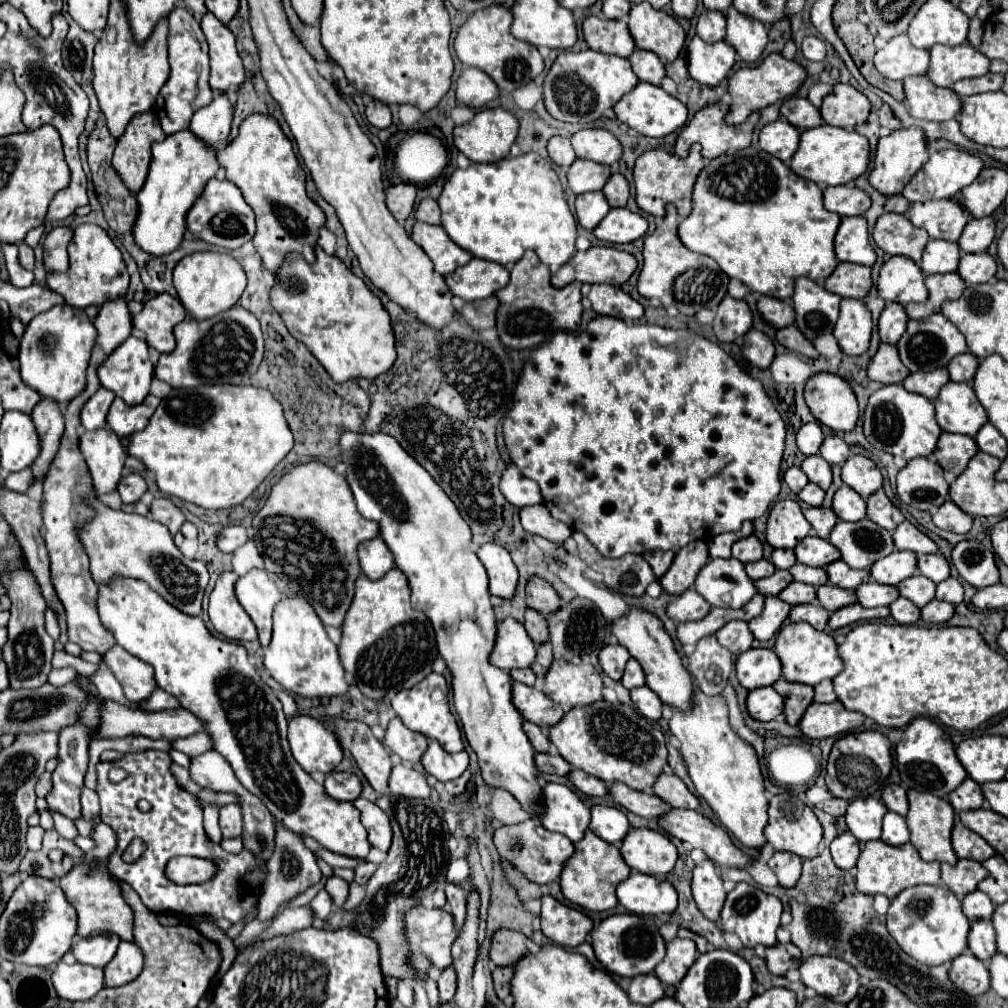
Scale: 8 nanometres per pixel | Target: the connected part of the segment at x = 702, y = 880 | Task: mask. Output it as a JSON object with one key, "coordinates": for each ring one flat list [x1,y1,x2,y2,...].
{"coordinates":[[711,859,695,865,693,871,693,899,699,907,699,911,711,919,719,921,719,913,723,909,725,901,725,889,721,877,715,873,715,865]]}

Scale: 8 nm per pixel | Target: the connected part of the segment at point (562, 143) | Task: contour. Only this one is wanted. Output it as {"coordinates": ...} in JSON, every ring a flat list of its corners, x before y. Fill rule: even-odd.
{"coordinates":[[553,137,547,145,547,151,549,151,551,161,561,167,569,167,577,159,577,155,571,147,571,141,567,137]]}

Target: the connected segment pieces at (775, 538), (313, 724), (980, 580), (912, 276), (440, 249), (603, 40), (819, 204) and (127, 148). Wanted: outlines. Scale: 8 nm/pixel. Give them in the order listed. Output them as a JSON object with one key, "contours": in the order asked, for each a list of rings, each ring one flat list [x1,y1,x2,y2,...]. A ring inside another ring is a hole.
{"contours":[[[785,499,777,501,769,513,765,539,771,547,793,549,803,537,811,533,811,525,803,517,803,511,797,501]],[[309,715,289,719,289,745,295,761,307,773,331,773,343,759,343,749,335,735,319,719]],[[961,541,951,551,951,565,975,589,999,583,999,571,991,551,979,547,977,541]],[[889,257,877,279,877,295,887,303,923,303,927,299,925,275,907,257]],[[417,221,409,237,427,253,427,257,433,261,433,269,439,275,447,275,455,271,455,267,471,261,471,253,453,243,441,225,427,225]],[[585,17,583,21,583,37,589,49,609,55,627,57,635,51,635,41,629,35,627,21,609,21,603,17]],[[747,147,705,161,693,187,693,209,689,217,679,223,677,233,689,251,713,257,727,277,739,279,755,293,789,299,793,295,793,283,797,277,823,283,837,267,833,237,839,221,839,215,829,213,823,207,823,195,815,183,795,175,783,161,767,151,755,151]],[[141,113,129,121,123,137,117,141,113,167,131,193,137,193,143,187,151,163,151,145,163,139,165,135,157,115]]]}

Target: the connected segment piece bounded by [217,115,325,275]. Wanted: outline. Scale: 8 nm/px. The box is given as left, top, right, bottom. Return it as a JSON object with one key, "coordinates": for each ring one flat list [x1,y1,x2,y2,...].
{"coordinates":[[249,115,239,127,239,135,225,149,217,151,217,161,227,169,227,179,241,189,245,201,257,215,253,245,265,269,275,275,285,263,287,253,299,253,307,263,313,263,325,215,307,197,305,171,295,157,293,143,285,137,279,123,269,115]]}

